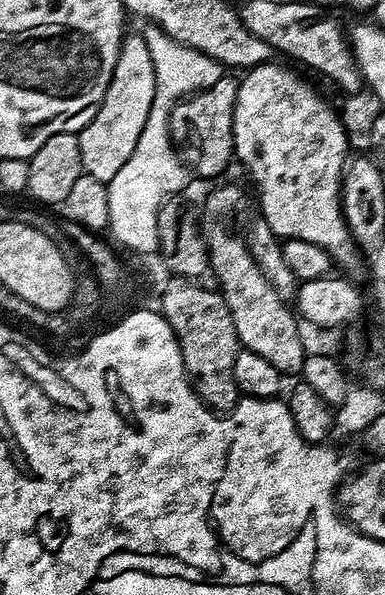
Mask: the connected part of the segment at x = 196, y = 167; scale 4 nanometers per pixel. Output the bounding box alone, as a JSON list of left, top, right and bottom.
[169,73,238,179]

